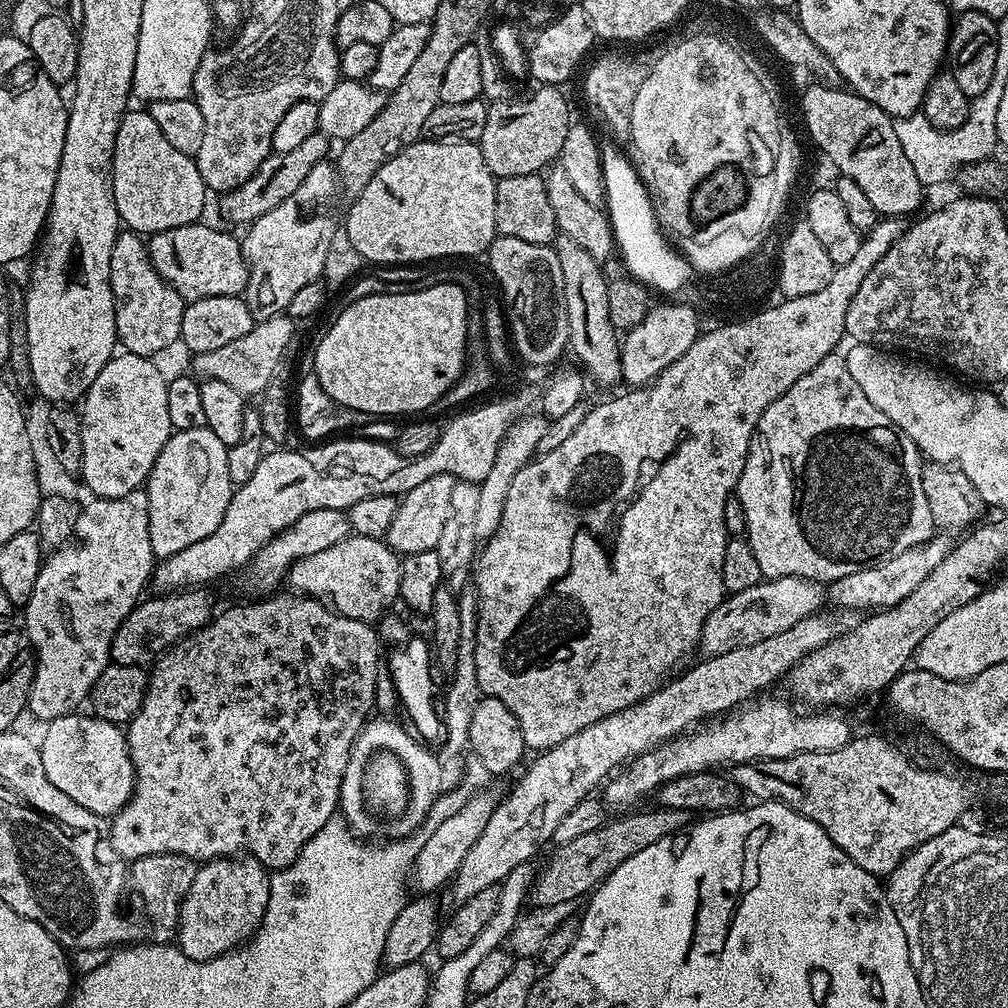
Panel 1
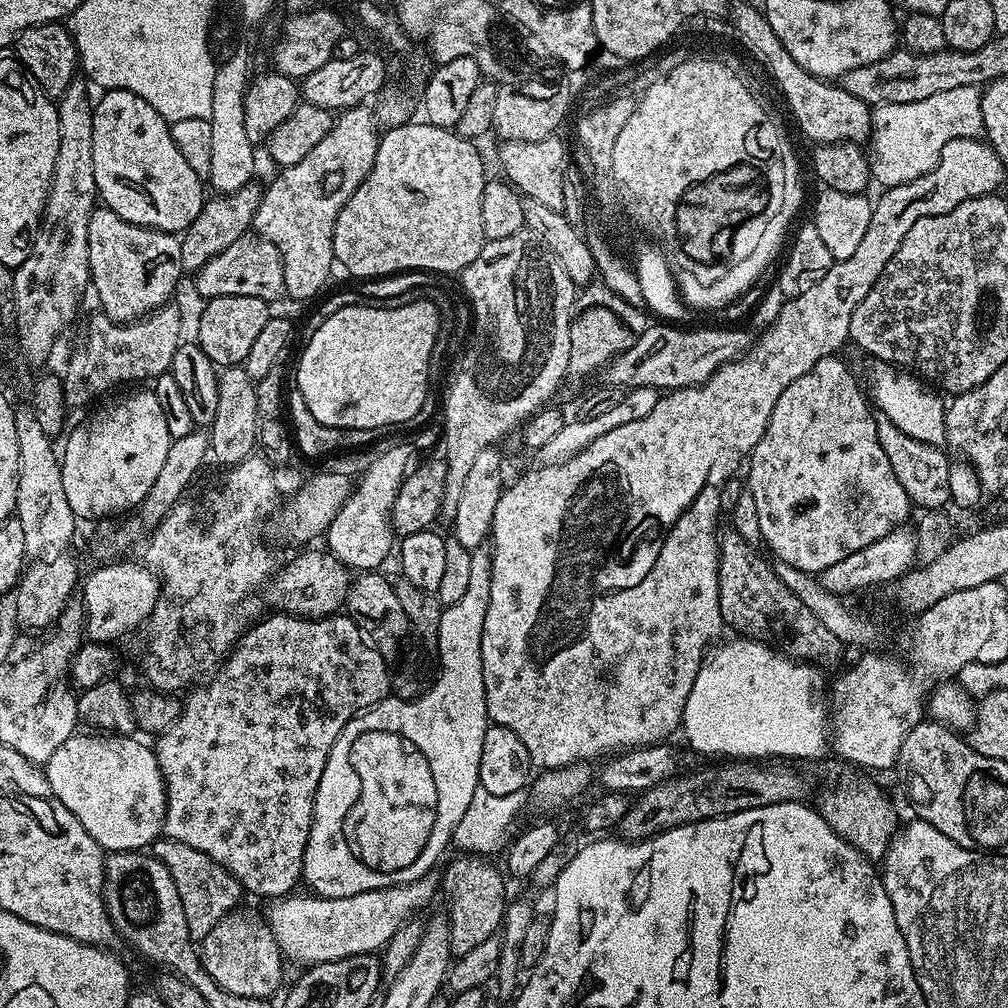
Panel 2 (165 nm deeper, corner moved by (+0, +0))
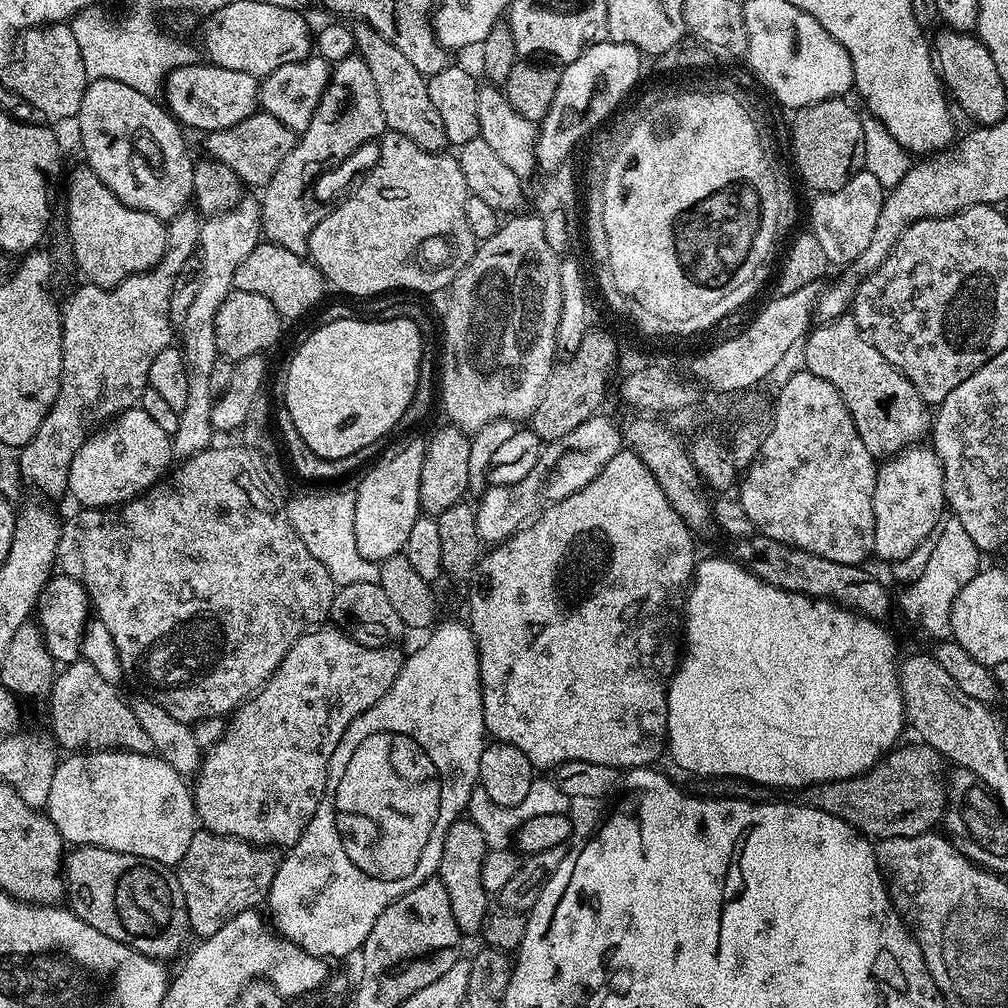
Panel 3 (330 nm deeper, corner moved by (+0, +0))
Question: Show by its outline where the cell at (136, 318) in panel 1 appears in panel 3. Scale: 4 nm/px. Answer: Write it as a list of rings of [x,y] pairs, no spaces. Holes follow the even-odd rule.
[[[87,166],[76,168],[68,176],[68,201],[64,204],[64,212],[68,215],[68,240],[72,243],[72,256],[80,263],[84,271],[83,279],[89,284],[97,284],[100,288],[113,288],[118,282],[130,278],[139,272],[149,272],[162,258],[166,250],[165,221],[154,214],[146,214],[142,210],[134,210],[123,204],[112,193],[110,186],[98,178]]]

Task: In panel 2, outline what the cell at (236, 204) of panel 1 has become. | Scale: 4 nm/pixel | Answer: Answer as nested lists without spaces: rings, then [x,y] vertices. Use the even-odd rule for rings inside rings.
[[[253,182],[242,186],[237,192],[216,194],[205,199],[198,218],[194,218],[194,222],[190,222],[188,229],[180,236],[182,266],[185,273],[199,272],[202,266],[206,266],[206,262],[210,262],[210,258],[226,250],[230,242],[238,242],[238,238],[252,228],[252,219],[258,210],[262,195],[261,185],[258,184]]]

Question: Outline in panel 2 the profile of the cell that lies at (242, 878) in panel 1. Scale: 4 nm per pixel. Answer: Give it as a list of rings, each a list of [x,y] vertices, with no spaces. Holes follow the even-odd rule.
[[[233,910],[223,916],[206,934],[199,945],[200,963],[206,974],[222,990],[242,998],[268,1000],[276,991],[281,991],[280,983],[284,980],[285,957],[280,951],[278,942],[272,936],[272,930],[263,919],[247,916],[241,910]]]

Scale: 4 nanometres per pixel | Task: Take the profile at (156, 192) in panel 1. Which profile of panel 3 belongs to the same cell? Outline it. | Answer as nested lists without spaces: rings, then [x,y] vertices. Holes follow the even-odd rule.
[[[94,80],[84,92],[74,124],[80,127],[80,144],[88,159],[86,166],[110,186],[123,204],[154,214],[165,222],[189,207],[194,186],[194,156],[188,153],[181,125],[163,103],[138,94],[138,90],[123,82]]]

